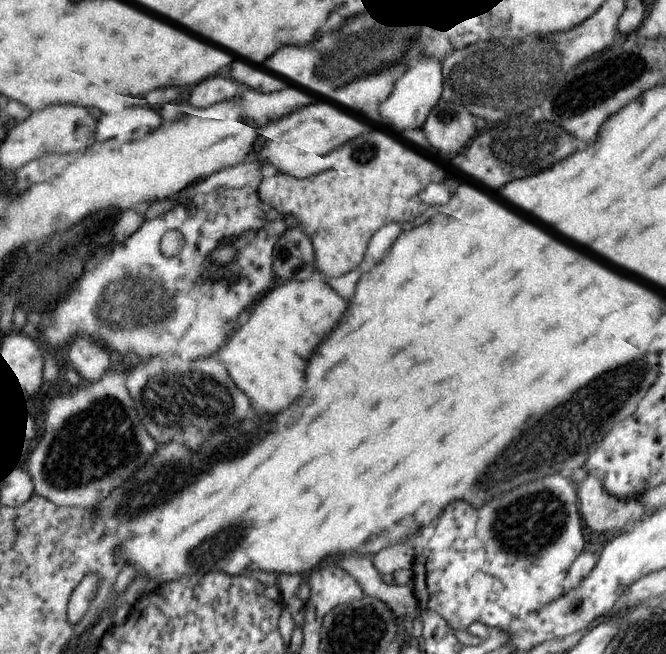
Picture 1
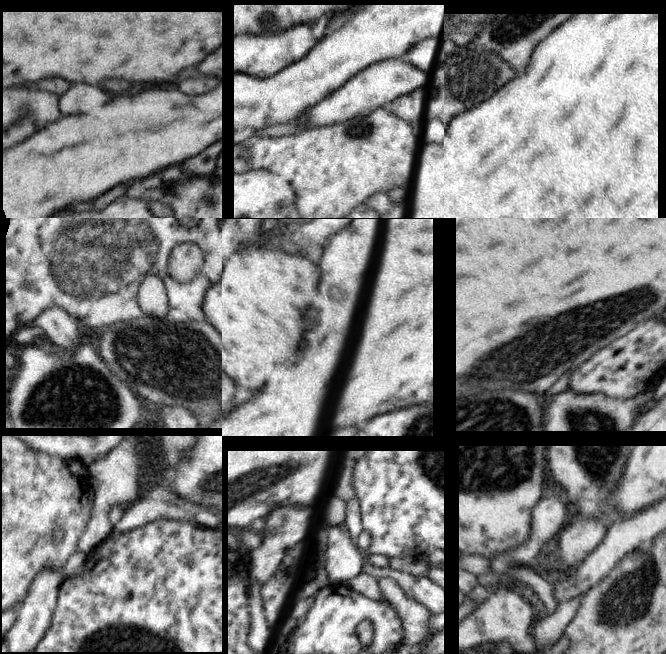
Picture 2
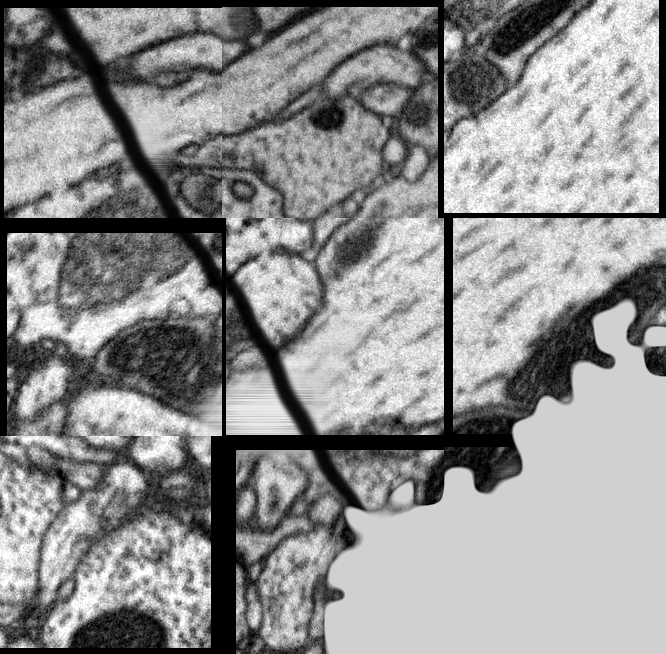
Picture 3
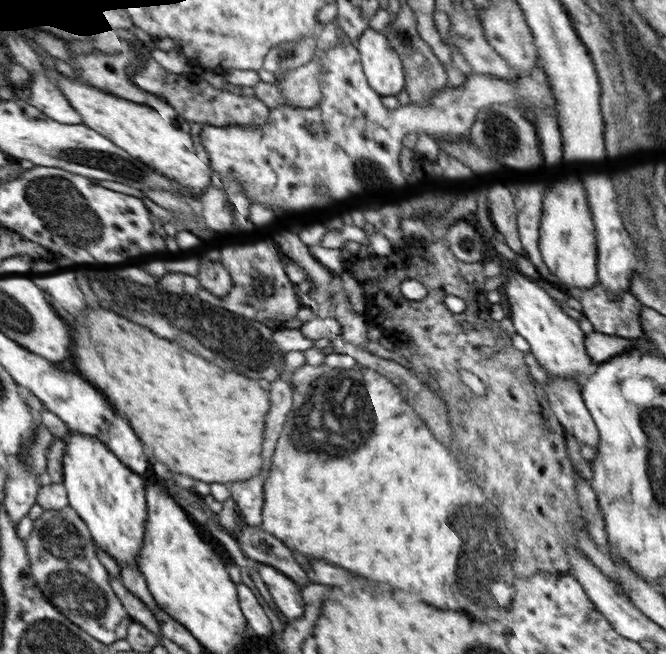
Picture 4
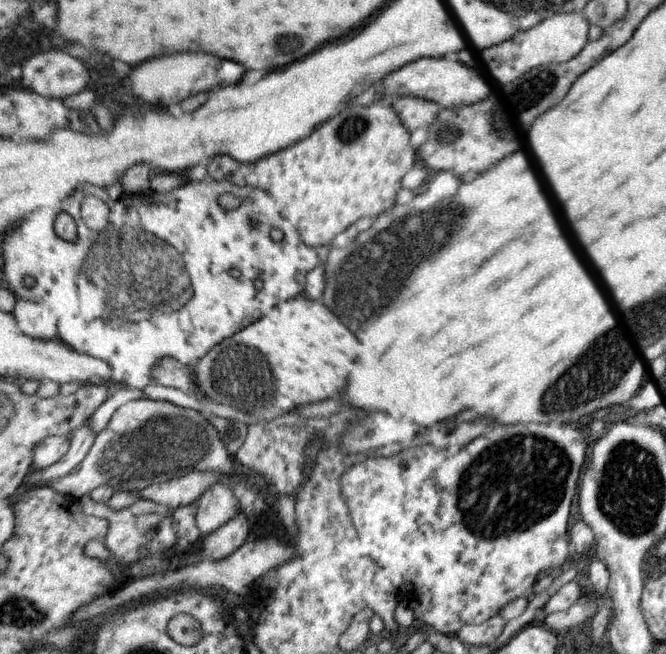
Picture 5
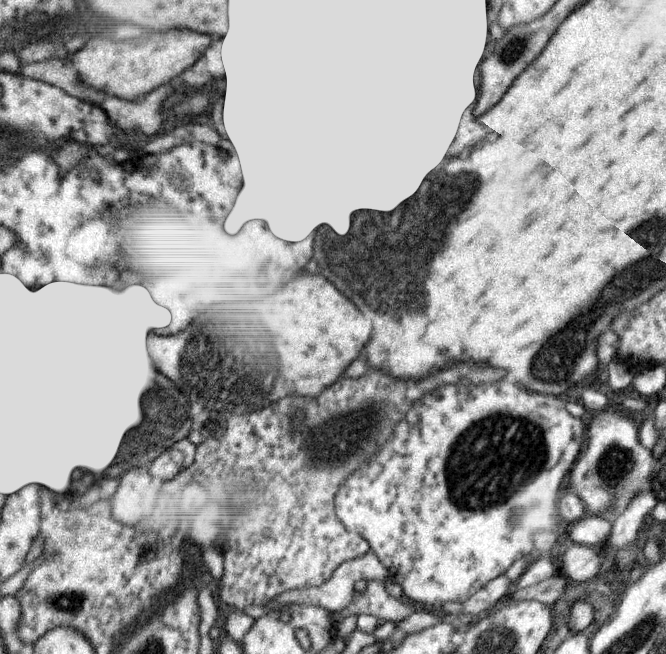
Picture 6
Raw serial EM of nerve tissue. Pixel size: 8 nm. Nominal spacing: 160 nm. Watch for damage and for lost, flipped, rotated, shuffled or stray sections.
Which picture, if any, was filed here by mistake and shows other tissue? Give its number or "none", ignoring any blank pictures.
4

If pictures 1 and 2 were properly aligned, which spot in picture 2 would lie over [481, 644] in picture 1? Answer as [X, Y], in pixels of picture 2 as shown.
[426, 566]

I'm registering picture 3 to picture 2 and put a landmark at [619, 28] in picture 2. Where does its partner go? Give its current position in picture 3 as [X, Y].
[629, 38]

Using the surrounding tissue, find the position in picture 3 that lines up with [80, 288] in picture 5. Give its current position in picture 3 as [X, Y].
[66, 267]

